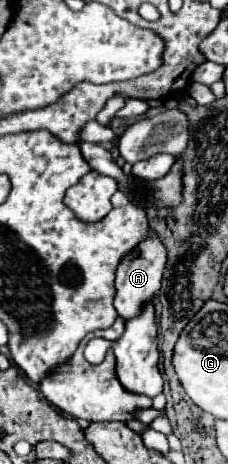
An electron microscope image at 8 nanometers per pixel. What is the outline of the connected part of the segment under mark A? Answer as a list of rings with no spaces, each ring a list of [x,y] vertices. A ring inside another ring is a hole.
[[[150,231],[150,239],[146,239],[140,247],[138,253],[132,257],[126,257],[126,261],[122,259],[118,271],[116,271],[116,295],[114,295],[114,309],[122,319],[132,319],[132,315],[140,315],[142,307],[148,303],[148,299],[152,299],[158,289],[160,289],[160,281],[162,281],[162,273],[166,267],[166,249],[162,247],[158,235],[154,231]]]

